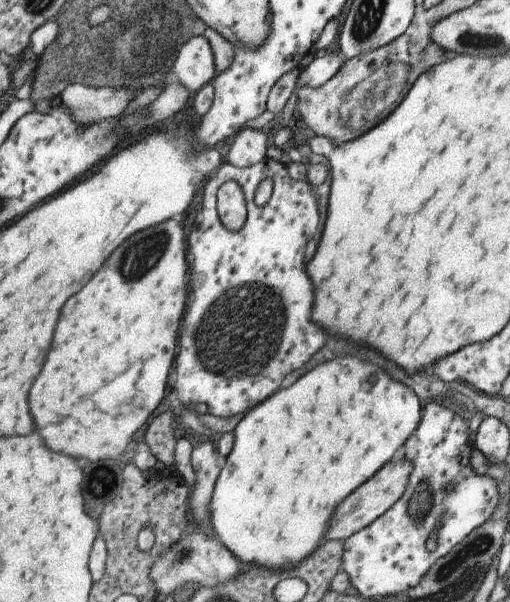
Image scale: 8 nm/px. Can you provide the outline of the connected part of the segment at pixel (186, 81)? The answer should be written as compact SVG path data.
M203 35L186 41L176 57L171 75L190 95L196 94L212 81L215 74L214 57Z

